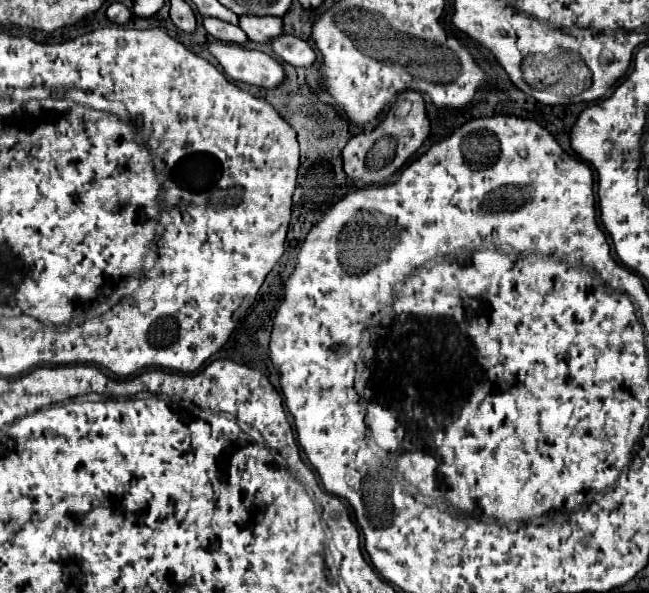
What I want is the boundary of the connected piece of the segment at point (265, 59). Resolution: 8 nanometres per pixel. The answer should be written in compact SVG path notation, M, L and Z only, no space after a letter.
M221 41L207 43L207 49L219 61L223 71L235 81L271 89L285 79L283 67L267 53L243 49L241 45Z

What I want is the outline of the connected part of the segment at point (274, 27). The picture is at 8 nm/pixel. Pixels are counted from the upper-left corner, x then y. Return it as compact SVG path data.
M239 17L239 27L251 41L259 43L267 43L283 33L283 23L279 17Z

